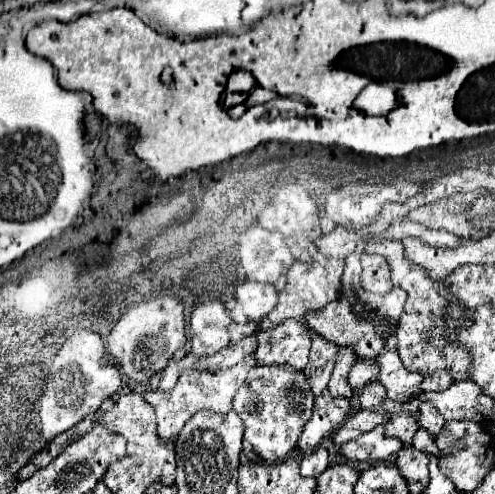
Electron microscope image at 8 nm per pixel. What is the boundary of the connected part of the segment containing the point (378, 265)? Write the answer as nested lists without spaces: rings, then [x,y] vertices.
[[[363,254],[361,256],[363,272],[361,272],[361,286],[375,294],[387,294],[393,288],[389,278],[387,262],[377,254]]]

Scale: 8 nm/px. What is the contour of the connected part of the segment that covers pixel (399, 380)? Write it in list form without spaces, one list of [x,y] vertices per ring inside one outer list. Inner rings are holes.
[[[395,340],[385,344],[385,352],[377,356],[379,362],[379,382],[387,388],[387,396],[397,402],[409,402],[421,394],[421,374],[405,370],[401,358],[395,350]]]

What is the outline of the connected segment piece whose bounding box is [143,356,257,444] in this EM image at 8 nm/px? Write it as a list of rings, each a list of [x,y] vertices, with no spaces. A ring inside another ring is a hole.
[[[247,356],[243,358],[237,366],[223,370],[223,374],[209,374],[209,372],[195,372],[195,370],[187,370],[181,374],[181,378],[177,380],[173,390],[155,390],[155,392],[147,392],[143,398],[153,406],[155,416],[157,416],[157,434],[159,438],[163,438],[165,444],[175,442],[179,436],[179,430],[183,428],[183,424],[197,414],[199,410],[207,410],[207,412],[215,412],[215,414],[227,414],[231,410],[233,404],[233,396],[239,390],[239,386],[245,382],[247,372],[255,366],[255,358]]]

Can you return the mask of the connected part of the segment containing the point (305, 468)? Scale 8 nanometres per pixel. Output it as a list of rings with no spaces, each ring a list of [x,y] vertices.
[[[319,448],[319,450],[303,456],[299,470],[301,470],[303,478],[317,478],[325,472],[327,466],[329,466],[329,454],[325,448]]]

